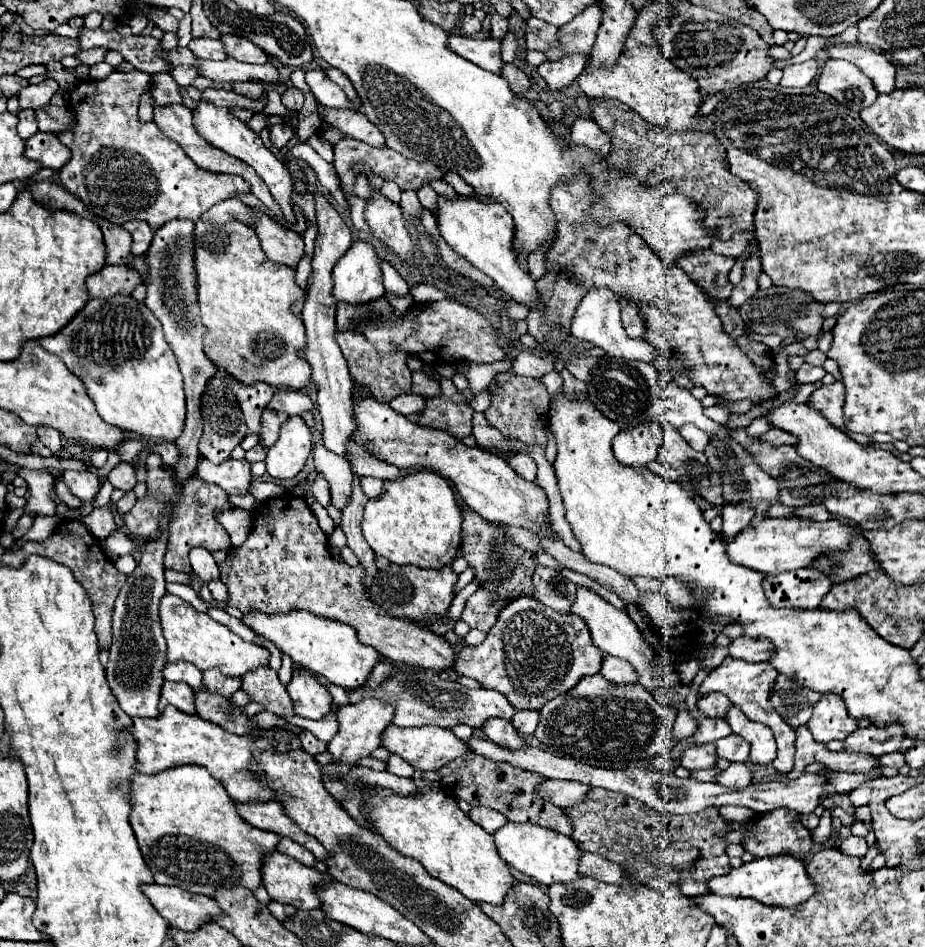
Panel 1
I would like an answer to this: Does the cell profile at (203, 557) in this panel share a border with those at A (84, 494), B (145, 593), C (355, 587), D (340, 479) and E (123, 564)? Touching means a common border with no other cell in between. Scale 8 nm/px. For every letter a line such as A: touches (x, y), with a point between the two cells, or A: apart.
A: apart
B: apart
C: touches (219, 571)
D: apart
E: apart

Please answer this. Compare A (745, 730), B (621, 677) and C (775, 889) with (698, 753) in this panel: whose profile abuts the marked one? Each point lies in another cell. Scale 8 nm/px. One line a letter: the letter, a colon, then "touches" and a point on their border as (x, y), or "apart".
A: apart
B: apart
C: apart

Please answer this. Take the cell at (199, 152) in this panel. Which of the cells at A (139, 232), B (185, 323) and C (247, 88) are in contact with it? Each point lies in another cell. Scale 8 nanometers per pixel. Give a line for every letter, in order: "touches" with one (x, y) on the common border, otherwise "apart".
A: apart
B: apart
C: apart

